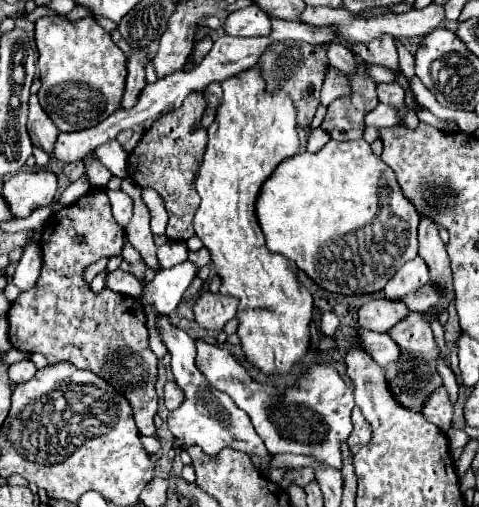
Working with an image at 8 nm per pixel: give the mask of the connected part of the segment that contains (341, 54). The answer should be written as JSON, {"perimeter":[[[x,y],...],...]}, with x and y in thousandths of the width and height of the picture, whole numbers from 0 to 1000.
{"perimeter":[[[710,83],[685,87],[685,118],[693,130],[714,138],[718,146],[743,146],[747,142],[747,118],[743,118],[739,103]]]}

